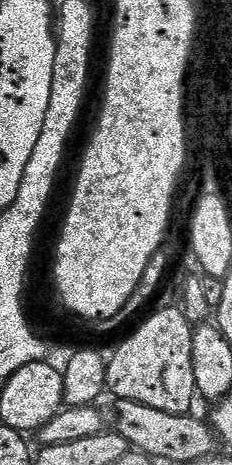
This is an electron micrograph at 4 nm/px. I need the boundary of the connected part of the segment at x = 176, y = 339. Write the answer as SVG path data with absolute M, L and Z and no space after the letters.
M180 306L165 307L157 311L134 335L129 335L117 347L113 359L108 360L107 381L108 394L114 400L126 399L139 401L139 405L151 405L151 409L163 409L163 413L187 415L194 410L193 399L198 398L195 385L195 365L191 361L191 345L193 344L194 324L187 321L184 310Z

